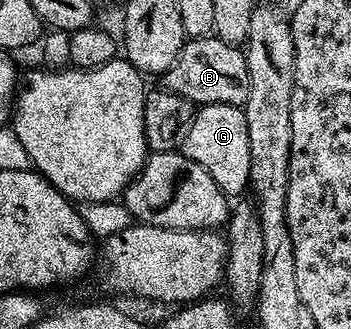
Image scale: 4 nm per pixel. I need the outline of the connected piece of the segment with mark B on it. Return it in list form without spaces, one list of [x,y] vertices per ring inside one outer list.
[[[213,34],[185,39],[178,58],[162,74],[163,87],[186,98],[194,106],[235,104],[243,106],[248,97],[250,74],[243,51]]]

